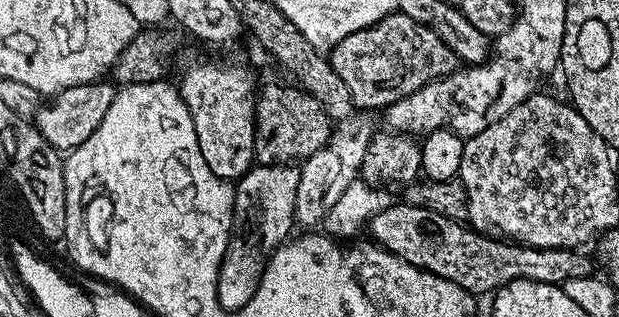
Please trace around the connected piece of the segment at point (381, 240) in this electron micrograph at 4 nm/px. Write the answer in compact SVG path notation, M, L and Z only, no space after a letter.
M404 200L395 201L376 212L369 220L369 230L374 237L371 239L383 250L398 254L400 260L408 260L408 264L416 268L432 272L444 280L452 280L452 284L475 296L493 295L504 284L521 278L556 286L576 276L594 274L596 270L592 258L590 263L589 256L582 254L586 252L581 249L557 250L524 246L517 240L499 240L463 224L459 219L440 216L440 212L432 212L428 208L409 206Z

